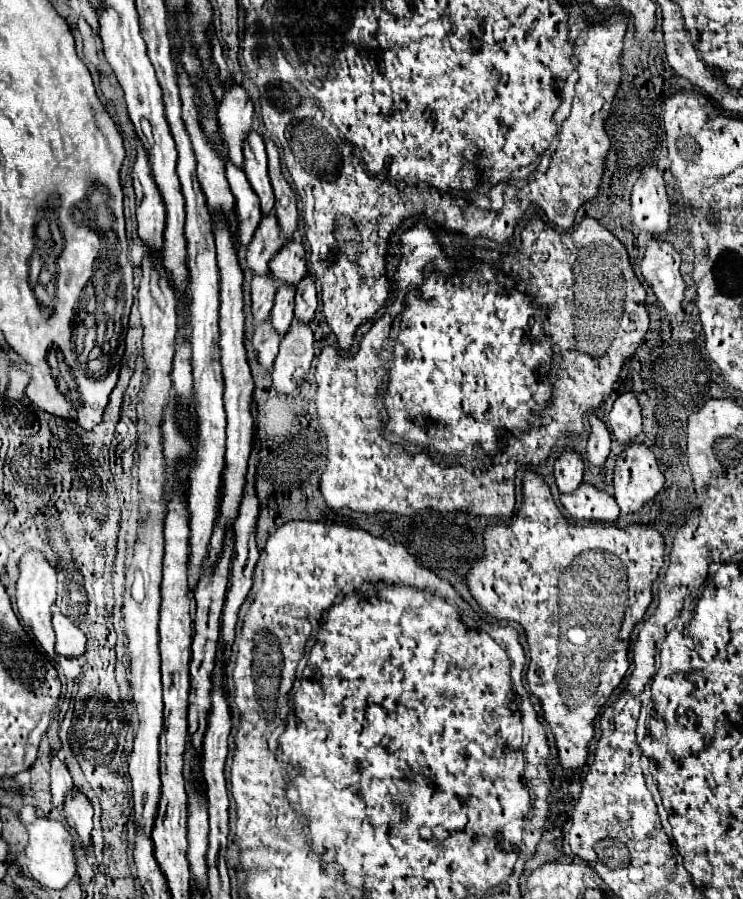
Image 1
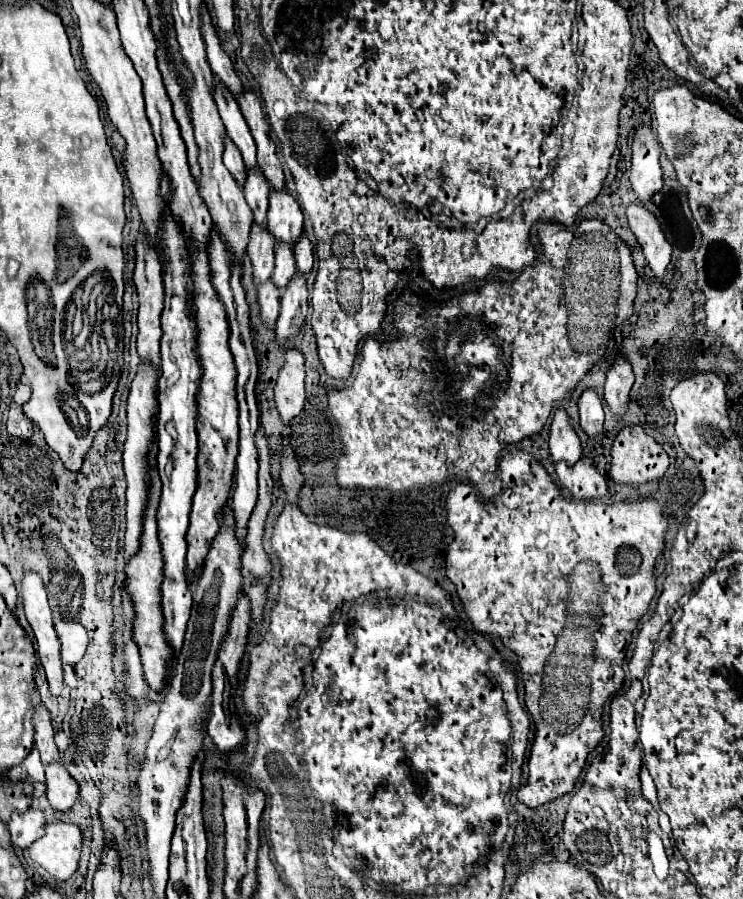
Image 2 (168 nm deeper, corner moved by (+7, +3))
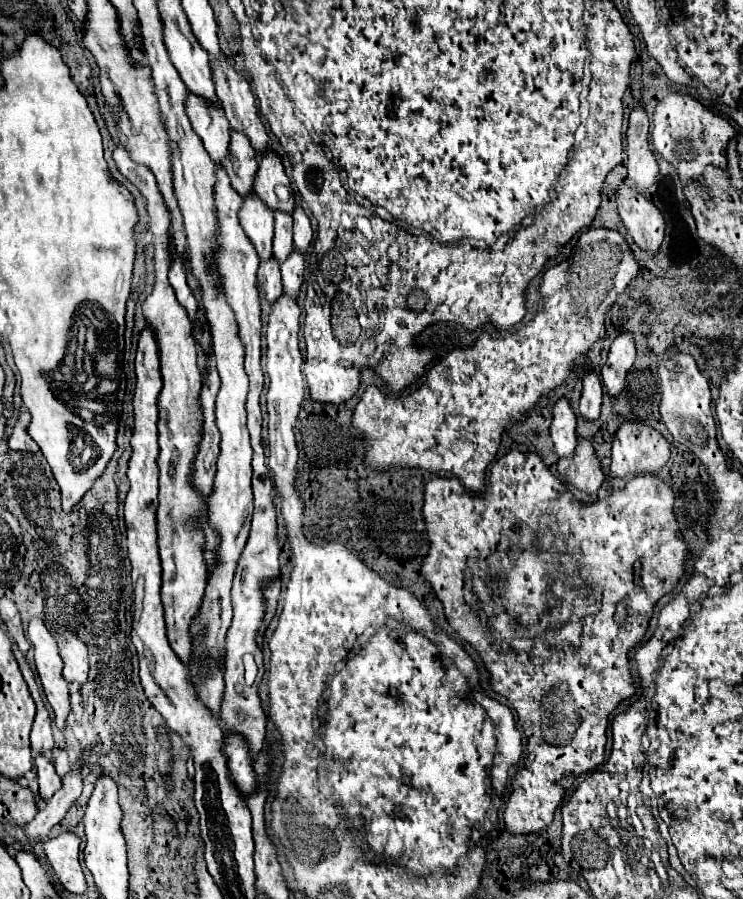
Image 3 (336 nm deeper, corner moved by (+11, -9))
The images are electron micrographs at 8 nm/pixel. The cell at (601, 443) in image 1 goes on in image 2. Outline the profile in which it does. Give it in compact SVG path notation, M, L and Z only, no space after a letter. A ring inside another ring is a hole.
M593 388L583 390L577 406L581 416L581 428L587 432L587 436L597 436L603 430L603 404L597 392Z

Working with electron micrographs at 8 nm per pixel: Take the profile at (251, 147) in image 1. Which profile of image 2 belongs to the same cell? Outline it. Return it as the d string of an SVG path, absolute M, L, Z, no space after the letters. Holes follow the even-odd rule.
M215 82L215 104L219 108L221 120L225 124L225 130L229 134L229 138L237 144L237 148L243 154L243 160L247 166L255 166L255 140L247 128L247 122L239 110L239 104L235 98L231 98L231 94L227 94L227 90L223 90L223 86L219 86L219 82Z

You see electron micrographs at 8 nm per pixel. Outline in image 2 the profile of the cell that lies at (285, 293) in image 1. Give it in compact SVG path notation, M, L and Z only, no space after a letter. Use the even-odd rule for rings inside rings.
M275 246L275 270L273 270L273 282L285 290L289 278L295 274L295 256L293 256L293 246Z

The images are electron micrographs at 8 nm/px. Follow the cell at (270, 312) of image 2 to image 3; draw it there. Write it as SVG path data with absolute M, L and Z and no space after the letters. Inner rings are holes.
M271 258L271 262L261 262L259 274L257 274L257 282L259 282L259 288L265 294L267 302L275 304L277 298L283 294L283 288L281 288L279 264L273 258Z

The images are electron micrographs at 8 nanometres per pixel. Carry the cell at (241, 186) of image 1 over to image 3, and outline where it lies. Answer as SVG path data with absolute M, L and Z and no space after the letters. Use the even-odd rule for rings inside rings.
M193 94L191 96L191 102L187 102L187 106L191 106L191 110L187 110L189 118L191 118L191 124L195 126L195 132L203 138L203 144L205 144L205 150L209 152L211 160L213 162L223 162L229 158L229 140L231 140L231 126L223 114L223 110L215 110L215 106L207 106L207 102L199 102L199 98L195 98Z

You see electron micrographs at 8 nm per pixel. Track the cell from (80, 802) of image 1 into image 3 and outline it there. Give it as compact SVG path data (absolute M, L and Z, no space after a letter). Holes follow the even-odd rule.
M37 756L37 778L39 778L39 796L43 800L49 800L59 788L61 788L61 778L57 776L53 762L47 756Z

